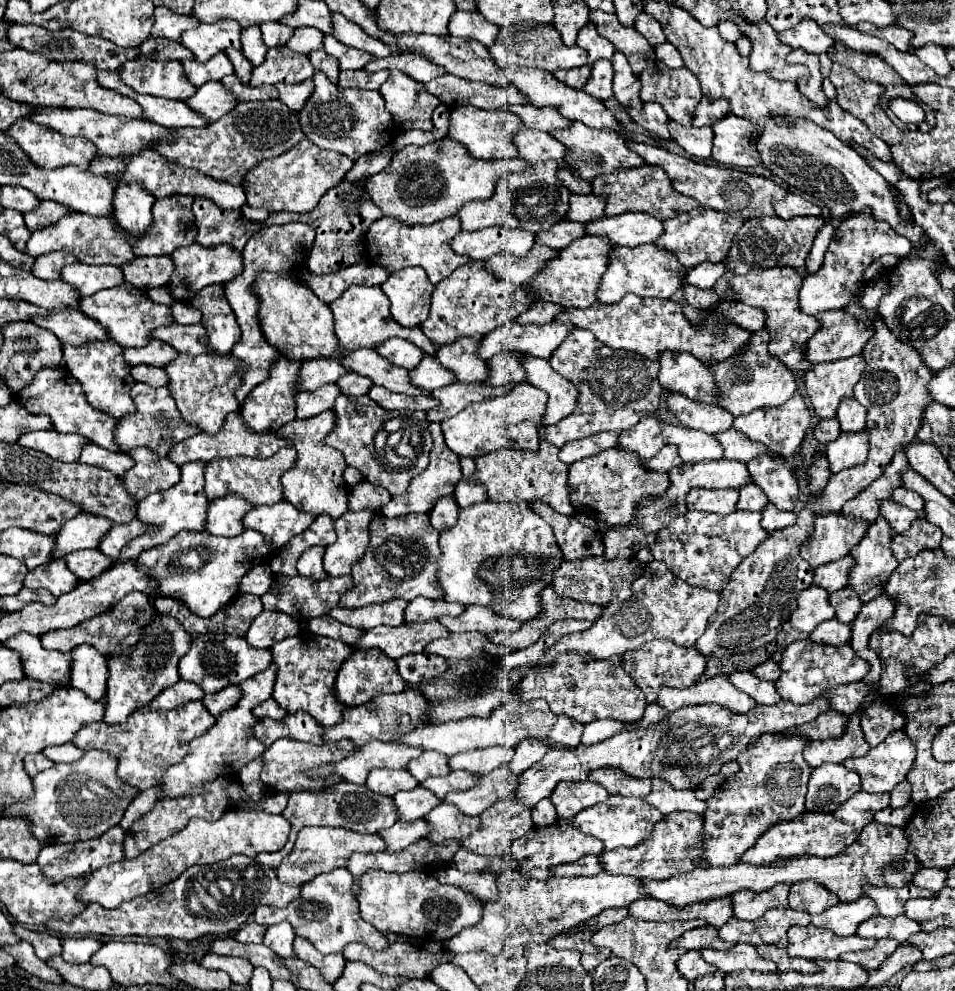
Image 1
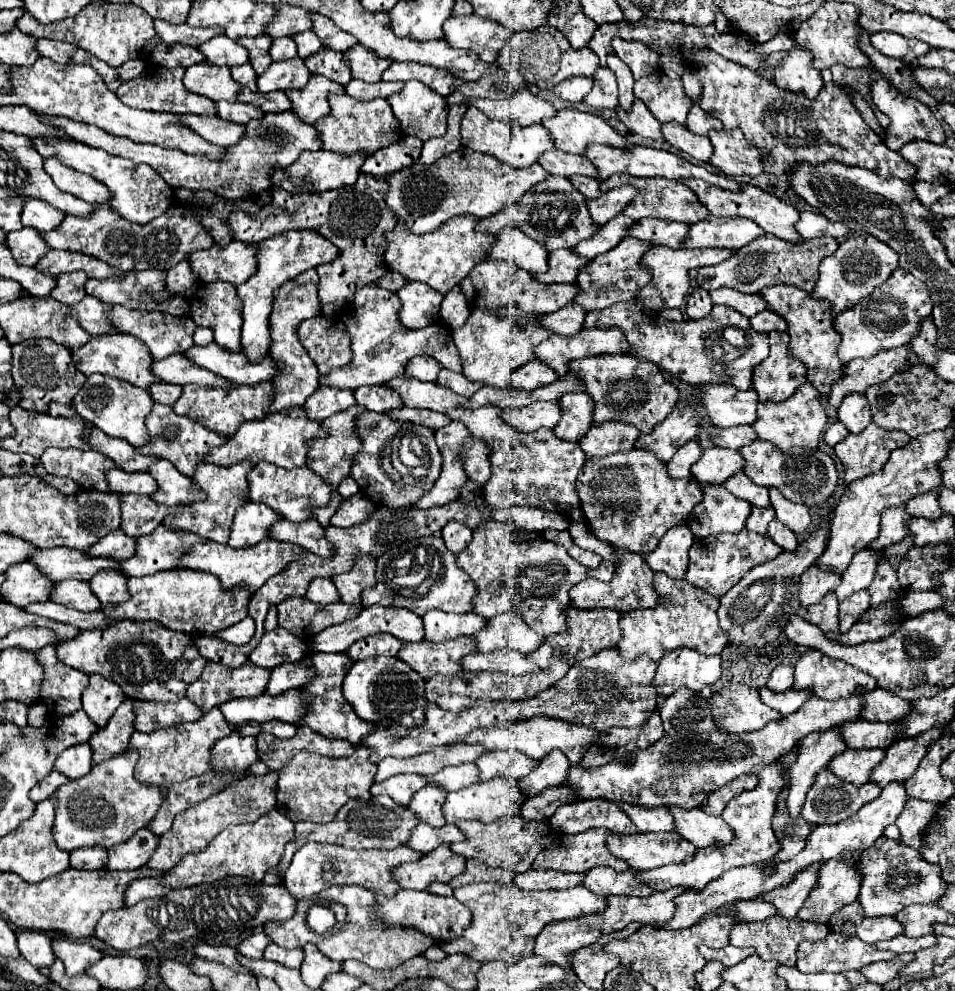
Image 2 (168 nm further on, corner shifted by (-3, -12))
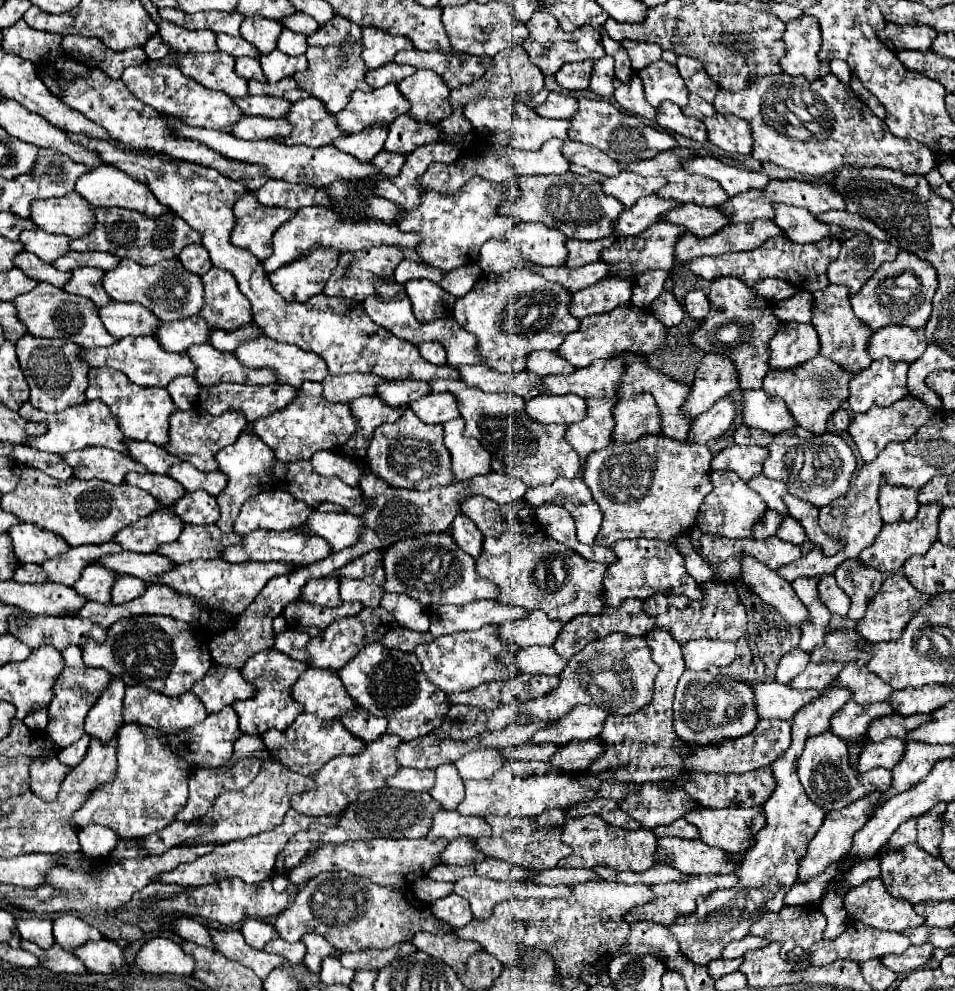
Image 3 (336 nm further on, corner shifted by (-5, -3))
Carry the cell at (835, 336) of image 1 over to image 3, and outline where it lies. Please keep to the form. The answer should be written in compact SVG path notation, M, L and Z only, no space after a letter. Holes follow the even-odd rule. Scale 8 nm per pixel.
M900 250L898 258L894 262L882 264L878 268L878 272L862 286L862 290L858 294L854 294L850 298L852 310L856 314L856 318L868 326L872 332L884 328L884 326L908 326L908 328L924 328L928 318L930 318L930 310L932 310L932 296L936 292L936 270L932 270L932 266L926 260L920 260L916 256L908 256L908 252ZM906 274L914 278L912 286L902 286L900 278L906 278Z

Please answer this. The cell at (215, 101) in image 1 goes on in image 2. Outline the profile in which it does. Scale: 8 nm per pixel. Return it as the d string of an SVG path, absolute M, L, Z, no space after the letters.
M218 101L216 103L218 109L218 117L226 119L226 121L234 121L234 123L246 123L252 121L254 117L262 117L264 111L260 111L256 105L248 105L248 103L228 103L228 101Z

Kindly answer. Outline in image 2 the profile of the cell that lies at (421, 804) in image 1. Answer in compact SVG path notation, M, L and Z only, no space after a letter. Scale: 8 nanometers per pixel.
M426 785L422 787L412 803L410 803L410 809L414 813L420 815L420 819L432 827L442 827L446 821L442 817L442 805L446 801L446 789L438 789L438 785Z

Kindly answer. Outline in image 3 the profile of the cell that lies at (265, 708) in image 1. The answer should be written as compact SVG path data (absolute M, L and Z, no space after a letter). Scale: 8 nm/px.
M266 650L266 652L256 652L250 660L246 660L242 674L256 684L256 694L250 700L236 700L232 708L238 714L240 720L240 730L242 734L254 734L260 736L270 728L284 730L288 728L296 716L302 712L302 708L292 700L290 696L290 686L298 680L298 676L306 670L308 666L304 662L296 662L288 656L282 656L276 650Z

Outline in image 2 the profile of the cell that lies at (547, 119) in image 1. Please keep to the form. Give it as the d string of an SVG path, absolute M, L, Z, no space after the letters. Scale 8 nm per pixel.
M562 109L558 111L556 117L546 119L542 125L546 125L546 129L552 133L556 141L556 149L562 149L566 153L584 155L586 145L590 143L602 143L618 149L630 147L624 135L612 129L602 117L596 117L592 113Z

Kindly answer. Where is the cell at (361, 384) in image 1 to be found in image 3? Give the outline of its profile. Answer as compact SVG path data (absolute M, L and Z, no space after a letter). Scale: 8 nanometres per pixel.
M384 380L376 384L376 394L392 408L406 408L410 402L428 394L428 382L418 380Z

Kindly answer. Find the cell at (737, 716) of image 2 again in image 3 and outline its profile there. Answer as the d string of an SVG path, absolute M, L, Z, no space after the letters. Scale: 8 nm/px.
M764 682L752 686L754 698L756 698L756 714L758 718L780 718L780 720L792 720L792 716L812 702L818 692L796 692L784 684L778 682Z

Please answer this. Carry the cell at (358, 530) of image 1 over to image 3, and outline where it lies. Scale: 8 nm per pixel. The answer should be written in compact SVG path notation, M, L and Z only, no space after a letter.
M376 568L372 574L354 580L354 578L344 578L340 576L340 596L344 602L358 600L362 606L376 608L380 604L380 596L384 594L382 584L384 584L384 570Z

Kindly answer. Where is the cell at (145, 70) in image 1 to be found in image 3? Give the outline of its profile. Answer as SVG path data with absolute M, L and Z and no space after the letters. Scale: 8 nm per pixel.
M170 52L162 60L146 60L140 66L126 68L122 72L124 86L144 104L152 106L160 114L170 114L186 120L192 126L204 126L204 128L216 128L220 132L228 132L228 124L234 124L234 120L240 120L242 112L232 104L230 96L224 92L216 92L210 88L204 88L202 84L196 84L194 80L188 80L180 68L176 66L176 54Z

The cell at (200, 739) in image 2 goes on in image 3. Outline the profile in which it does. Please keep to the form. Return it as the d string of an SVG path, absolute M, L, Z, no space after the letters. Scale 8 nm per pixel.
M226 706L216 714L208 714L204 722L200 722L200 724L196 724L192 728L180 730L176 734L170 734L170 732L164 732L164 730L158 730L158 732L164 738L164 742L168 742L172 752L182 756L184 760L188 760L188 764L192 764L192 768L216 768L216 766L222 766L228 758L232 758L234 740L242 736L242 732L236 726L236 712L234 712L232 706Z

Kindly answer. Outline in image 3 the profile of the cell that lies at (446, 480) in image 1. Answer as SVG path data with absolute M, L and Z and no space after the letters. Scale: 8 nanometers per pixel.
M462 416L444 424L444 444L452 456L452 474L456 480L470 480L472 476L490 472L490 454L476 438L464 436Z

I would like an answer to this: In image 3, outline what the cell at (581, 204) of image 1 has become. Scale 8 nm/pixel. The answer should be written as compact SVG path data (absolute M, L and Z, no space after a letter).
M620 172L618 176L602 182L604 194L616 198L624 208L630 208L642 196L654 194L660 186L664 186L664 178L644 178L634 172Z

